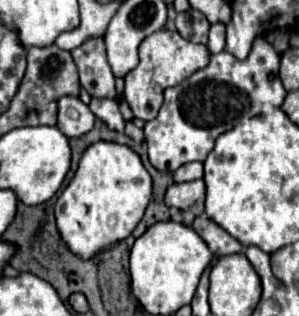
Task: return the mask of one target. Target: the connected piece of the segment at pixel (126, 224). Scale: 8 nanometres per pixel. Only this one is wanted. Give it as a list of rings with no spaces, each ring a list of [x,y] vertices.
[[[99,141],[81,157],[79,167],[55,203],[55,223],[67,249],[79,259],[93,259],[103,249],[127,239],[151,201],[151,175],[127,145]]]

